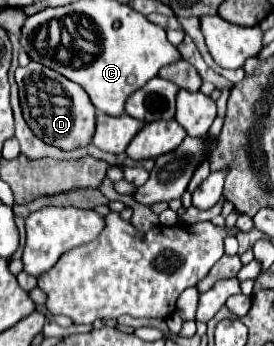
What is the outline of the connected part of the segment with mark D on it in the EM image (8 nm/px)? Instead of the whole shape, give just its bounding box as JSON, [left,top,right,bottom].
[16,61,96,151]

